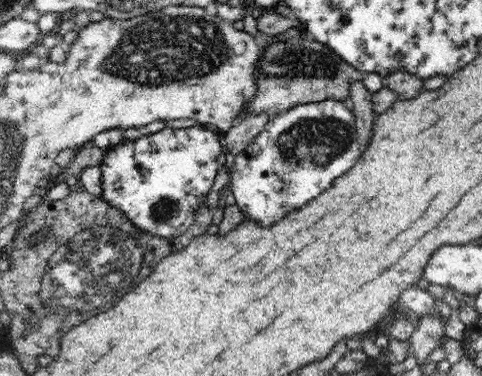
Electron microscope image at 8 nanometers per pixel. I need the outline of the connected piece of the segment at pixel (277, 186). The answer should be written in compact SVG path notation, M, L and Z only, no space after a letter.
M326 100L303 103L272 116L266 126L252 139L252 142L236 155L231 173L231 190L238 208L245 214L245 220L257 222L260 226L272 226L292 210L302 208L318 194L328 190L334 180L347 174L360 158L362 144L357 137L354 113L344 101Z

